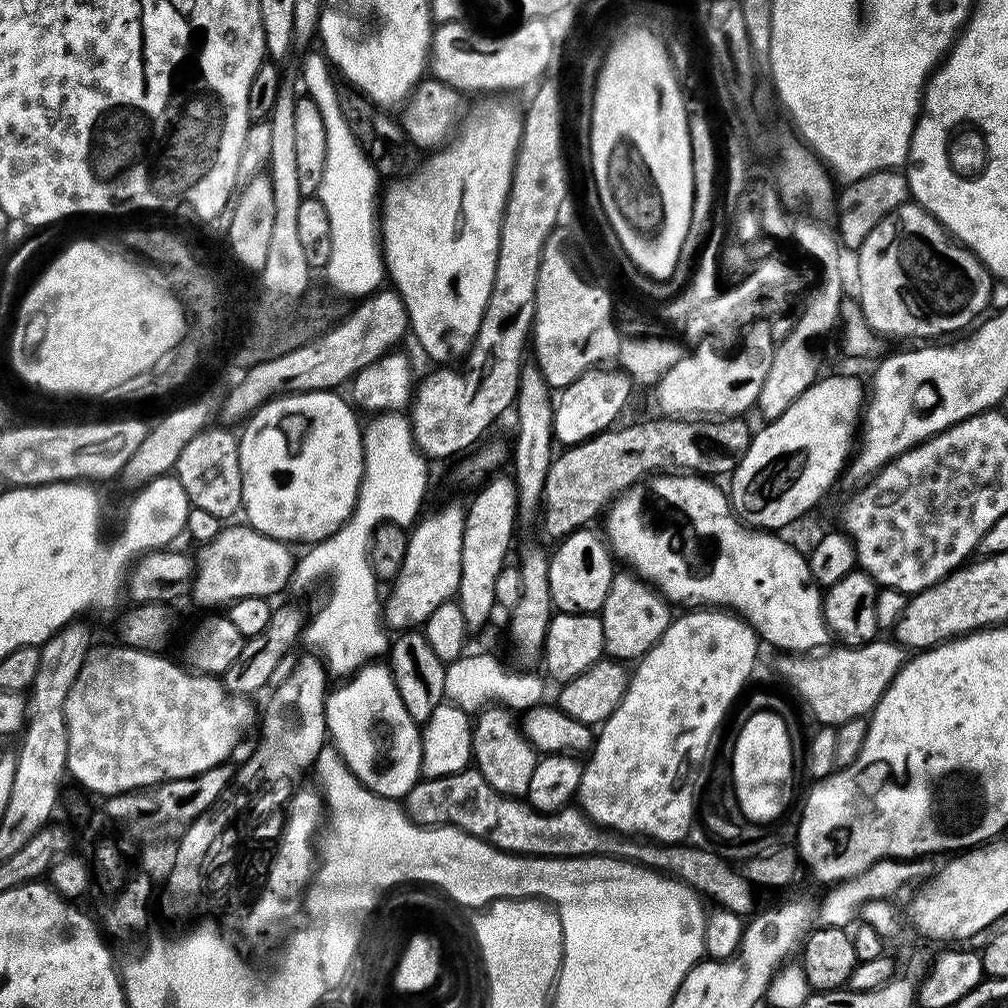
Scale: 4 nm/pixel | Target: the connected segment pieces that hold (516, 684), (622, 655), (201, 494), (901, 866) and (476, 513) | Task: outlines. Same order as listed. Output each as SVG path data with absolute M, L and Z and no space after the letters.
M480 652L477 656L460 656L445 667L444 673L444 695L447 703L458 706L469 714L479 713L489 706L503 706L523 714L543 701L540 700L544 696L543 675L540 677L532 672L511 672L498 657L491 656L488 652Z
M617 571L610 582L606 602L599 610L602 622L602 638L605 653L613 660L621 662L639 661L662 638L674 619L674 612L669 601L665 600L652 586L634 575L631 571Z
M224 426L217 427L200 431L192 441L186 443L176 462L174 475L182 490L186 490L191 507L207 510L214 514L214 518L228 522L242 508L242 466L238 458L240 442L235 431Z
M913 858L910 860L879 860L874 862L874 866L862 870L862 874L827 889L828 897L821 902L820 908L818 904L818 911L814 916L815 923L821 928L847 929L848 923L859 917L860 908L866 902L888 900L892 898L895 892L902 891L908 883L916 886L933 876L938 871L938 864L935 864L934 861L935 859L932 858Z
M508 474L498 475L493 475L487 482L479 485L480 493L472 501L467 501L464 513L462 578L458 603L462 618L466 620L466 626L472 634L487 626L488 619L496 608L496 587L500 584L500 571L503 570L504 559L512 548L512 535L516 532L516 520L518 521L516 484L513 477Z

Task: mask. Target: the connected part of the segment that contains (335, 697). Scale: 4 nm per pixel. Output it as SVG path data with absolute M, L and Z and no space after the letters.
M384 662L365 664L351 676L347 677L336 689L327 693L325 702L325 718L328 727L331 747L344 759L346 766L366 786L369 792L385 796L388 800L399 801L422 778L422 742L421 729L410 714L406 714L406 706L402 706L402 698L398 695L398 686L394 686L392 670Z

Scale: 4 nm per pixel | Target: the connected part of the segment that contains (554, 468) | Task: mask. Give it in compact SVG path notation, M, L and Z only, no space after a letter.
M657 418L658 420L644 420L641 424L628 424L625 428L621 426L613 427L606 432L599 432L597 436L590 440L583 440L580 444L573 444L563 449L564 453L557 455L549 466L549 476L545 480L545 488L543 494L542 517L548 523L548 532L555 538L563 538L570 532L577 531L589 523L588 516L599 517L601 513L607 509L608 505L613 503L617 498L624 495L628 489L633 488L635 484L641 483L642 478L647 478L653 474L663 473L665 470L671 470L676 474L699 474L705 478L720 478L723 474L730 474L736 468L736 463L739 462L746 454L746 450L750 446L753 433L748 432L748 428L743 424L743 419L740 418Z

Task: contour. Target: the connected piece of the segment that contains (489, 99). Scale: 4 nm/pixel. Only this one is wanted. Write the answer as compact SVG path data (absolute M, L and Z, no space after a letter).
M488 94L480 99L484 98L473 106L469 116L467 113L463 117L460 137L458 132L455 138L435 149L429 155L432 157L421 166L416 180L393 179L396 181L382 192L378 232L382 237L384 267L394 282L395 290L404 300L411 335L416 335L425 354L437 360L435 363L440 366L463 361L480 328L494 282L500 227L523 134L524 122L520 108L516 109L508 100L499 100L500 96L496 94Z

